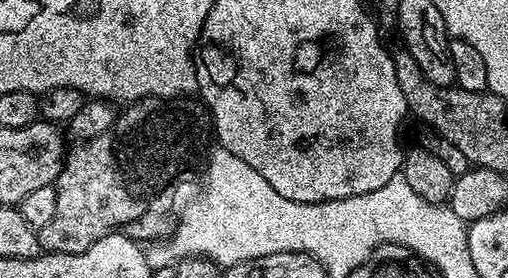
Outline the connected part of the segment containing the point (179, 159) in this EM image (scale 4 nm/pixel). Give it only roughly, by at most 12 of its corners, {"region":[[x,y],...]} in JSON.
{"region":[[144,97],[66,154],[44,253],[173,232],[199,149],[187,105]]}

